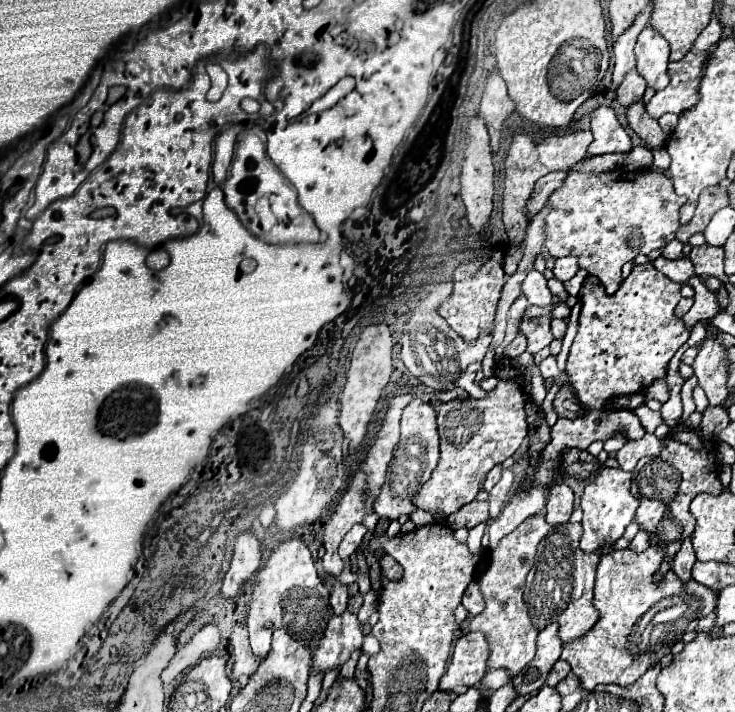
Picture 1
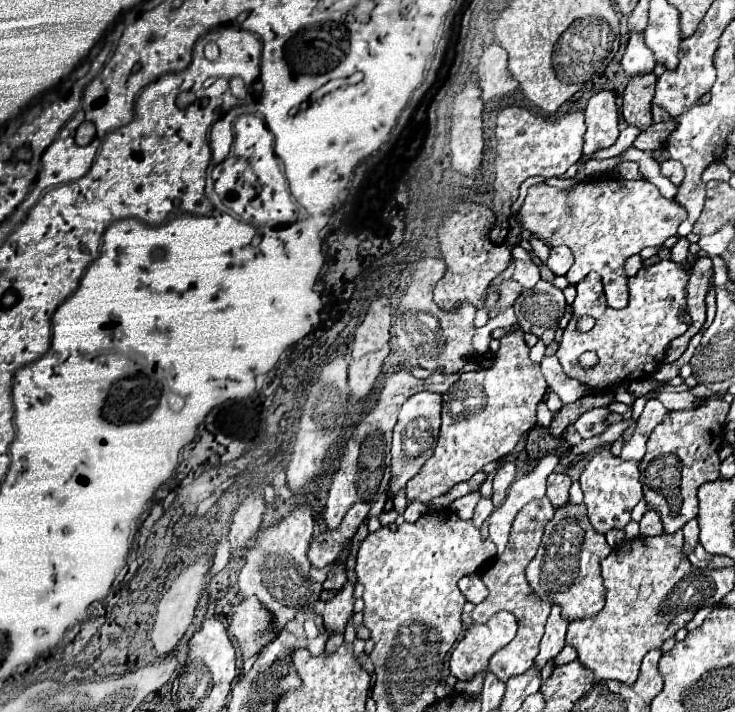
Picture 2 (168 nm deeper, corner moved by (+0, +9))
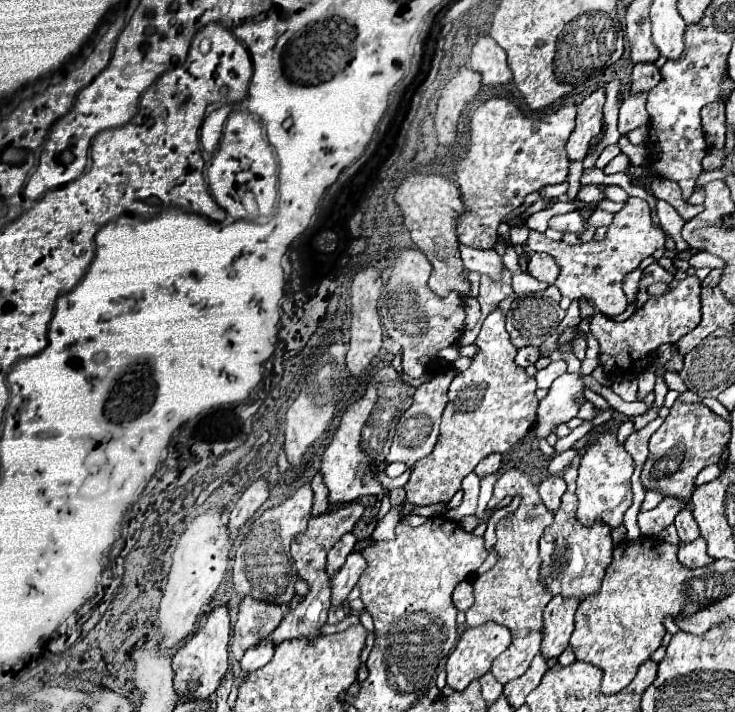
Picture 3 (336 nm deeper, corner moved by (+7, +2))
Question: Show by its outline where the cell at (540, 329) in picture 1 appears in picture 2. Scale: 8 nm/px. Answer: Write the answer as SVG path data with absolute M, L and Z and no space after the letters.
M540 281L534 291L522 291L514 303L518 325L526 333L540 337L546 329L554 329L564 315L566 299L562 289L548 281Z

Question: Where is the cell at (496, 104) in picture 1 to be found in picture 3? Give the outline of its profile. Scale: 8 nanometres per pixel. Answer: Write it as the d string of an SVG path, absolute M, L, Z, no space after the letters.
M481 36L471 50L469 66L479 70L483 84L499 84L511 80L511 68L507 64L505 50L489 36Z

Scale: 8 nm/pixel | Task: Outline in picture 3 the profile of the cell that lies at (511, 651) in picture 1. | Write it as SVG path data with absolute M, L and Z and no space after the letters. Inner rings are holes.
M511 468L505 470L501 480L495 484L493 498L489 500L489 508L495 508L505 496L519 496L525 502L525 518L515 519L521 522L521 526L513 526L513 520L499 520L497 524L497 544L495 550L499 554L497 564L481 574L475 580L475 604L465 612L467 626L479 626L489 620L499 622L501 626L507 626L511 630L511 646L505 650L505 654L499 654L493 660L491 672L501 684L507 684L519 676L523 676L533 660L533 656L541 650L543 640L543 608L553 598L551 592L545 588L539 576L541 558L537 550L537 542L547 526L553 522L553 512L547 510L547 506L541 502L537 484L533 484L531 476ZM507 530L519 530L519 532L507 532Z

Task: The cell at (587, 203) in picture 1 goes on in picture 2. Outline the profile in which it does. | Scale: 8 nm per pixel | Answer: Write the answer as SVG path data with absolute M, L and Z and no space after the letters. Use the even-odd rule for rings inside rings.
M618 175L584 179L570 189L550 187L546 183L532 185L520 209L522 229L528 229L548 245L566 245L574 251L576 265L566 273L570 285L578 283L586 273L596 271L602 277L608 307L612 309L622 309L628 303L624 261L644 247L664 245L670 235L676 235L684 219L686 209L676 199L662 197L650 181L626 181ZM622 199L626 199L626 203L622 203ZM616 219L618 225L614 225Z

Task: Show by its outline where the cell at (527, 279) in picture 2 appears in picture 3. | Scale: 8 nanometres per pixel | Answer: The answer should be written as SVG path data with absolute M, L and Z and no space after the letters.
M459 244L459 252L461 252L461 260L467 270L475 270L479 274L499 278L499 272L503 270L503 260L493 248L481 250L481 248L471 248L471 246Z

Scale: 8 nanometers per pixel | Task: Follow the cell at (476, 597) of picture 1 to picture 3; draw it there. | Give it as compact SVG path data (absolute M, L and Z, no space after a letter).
M461 582L453 592L453 604L457 610L469 610L473 606L473 586L469 582Z

